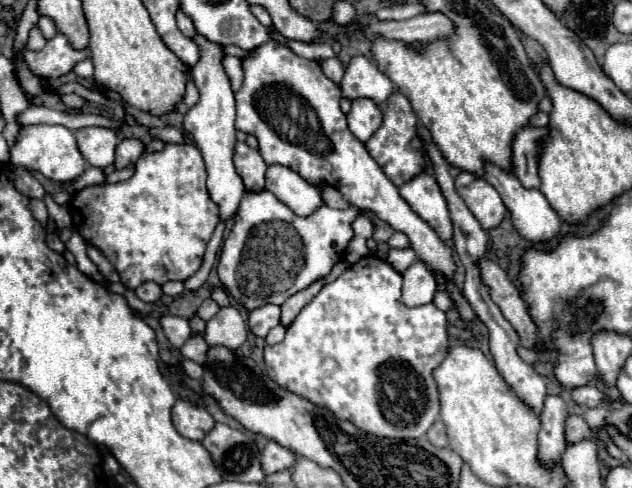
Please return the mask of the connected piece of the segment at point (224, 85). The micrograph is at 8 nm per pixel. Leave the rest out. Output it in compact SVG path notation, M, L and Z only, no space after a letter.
M196 36L194 42L200 46L202 50L202 58L200 62L190 70L192 72L192 80L200 92L200 100L196 102L196 106L192 106L186 114L184 114L184 130L194 138L196 146L200 148L202 156L204 156L204 164L206 164L206 188L208 194L212 198L212 202L218 206L220 210L220 220L226 222L230 220L236 212L238 212L238 204L246 192L244 182L240 178L240 174L234 168L232 156L234 156L234 144L236 144L236 130L234 130L234 118L236 118L236 106L234 106L234 92L230 88L228 76L222 68L222 46L214 44L202 36Z

